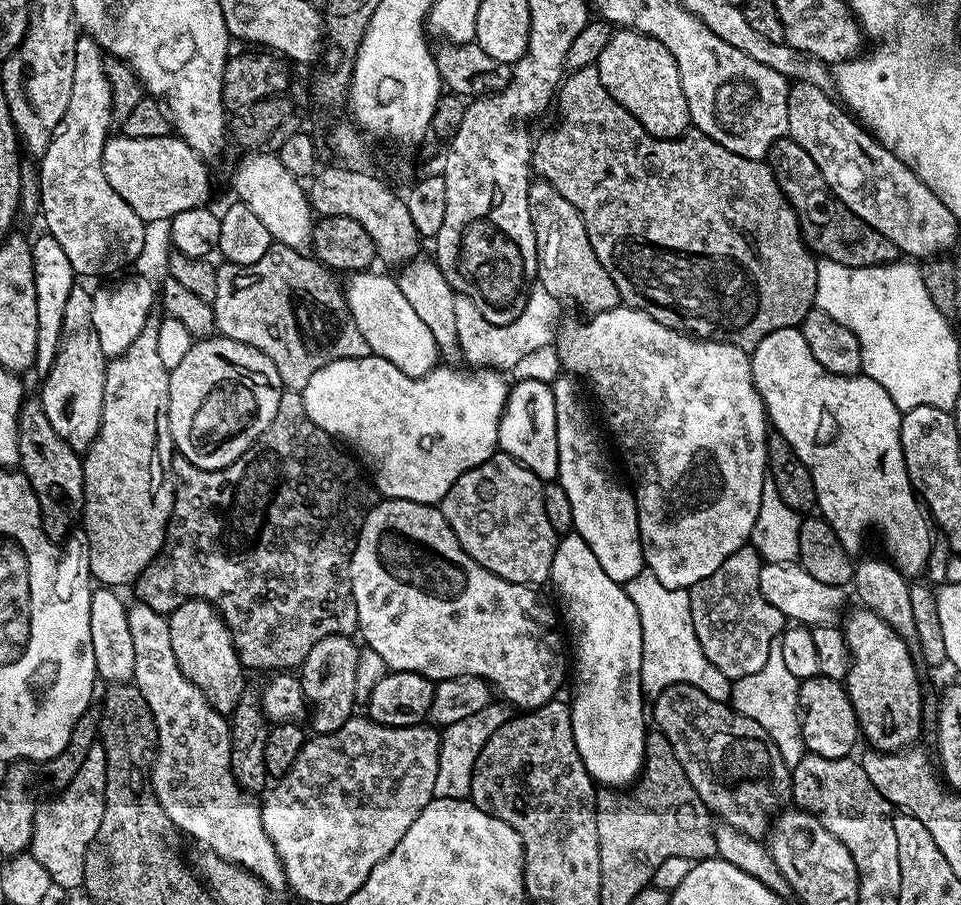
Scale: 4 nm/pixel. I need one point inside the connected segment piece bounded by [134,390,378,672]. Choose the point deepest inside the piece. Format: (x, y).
(268, 540)

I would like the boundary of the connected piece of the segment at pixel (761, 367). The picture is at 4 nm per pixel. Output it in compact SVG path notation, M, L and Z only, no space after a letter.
M799 327L766 334L766 338L751 349L750 359L752 381L764 403L769 425L775 435L786 438L786 442L794 446L794 454L798 454L806 470L810 470L810 478L814 478L816 508L833 527L842 546L847 552L856 554L864 544L868 528L877 528L888 551L885 552L887 559L896 565L897 570L909 578L921 575L928 560L924 552L924 536L930 531L930 524L908 477L900 437L902 413L898 406L894 406L894 398L890 398L874 378L863 374L839 376L826 370L822 362L810 354L810 346L806 346L806 338Z

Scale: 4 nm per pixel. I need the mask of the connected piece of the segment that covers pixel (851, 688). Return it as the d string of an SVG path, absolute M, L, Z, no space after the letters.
M863 606L857 609L857 612L847 613L848 625L842 628L851 660L846 687L856 711L856 723L863 739L868 739L875 751L899 752L911 748L919 741L916 739L920 736L925 702L925 697L920 696L913 649L897 632L890 630L886 622L882 622L878 614Z

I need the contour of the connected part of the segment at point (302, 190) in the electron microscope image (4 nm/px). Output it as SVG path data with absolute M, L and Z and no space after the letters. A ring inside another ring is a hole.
M252 150L245 156L248 157L237 166L232 176L235 199L254 210L254 215L265 224L266 230L270 230L275 243L307 253L312 247L314 213L305 185L282 166L279 155L268 150Z

